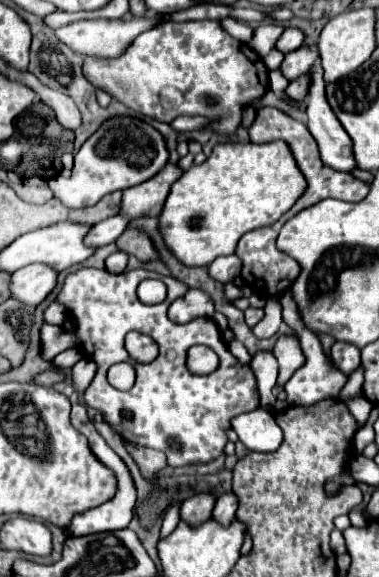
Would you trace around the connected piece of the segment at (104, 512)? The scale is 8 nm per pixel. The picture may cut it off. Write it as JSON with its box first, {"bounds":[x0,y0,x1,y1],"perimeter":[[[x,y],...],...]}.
{"bounds":[68,403,136,537],"perimeter":[[[72,403],[72,425],[74,425],[80,433],[84,433],[84,435],[88,437],[90,449],[94,449],[94,455],[98,455],[98,459],[100,459],[106,467],[114,469],[114,473],[116,473],[116,477],[118,477],[118,491],[116,491],[114,499],[110,499],[110,503],[104,503],[104,505],[100,505],[100,507],[96,507],[96,509],[90,509],[90,511],[86,511],[86,513],[74,517],[74,521],[72,521],[68,533],[74,535],[74,537],[82,537],[82,535],[92,535],[92,533],[104,533],[104,531],[126,529],[128,523],[130,523],[132,517],[134,517],[132,511],[134,511],[134,505],[136,505],[136,489],[134,489],[132,477],[130,477],[130,473],[128,473],[128,467],[126,467],[124,461],[108,447],[108,443],[102,439],[102,435],[94,429],[92,421],[90,421],[88,415],[86,415],[86,405],[82,405],[82,403]]]}

